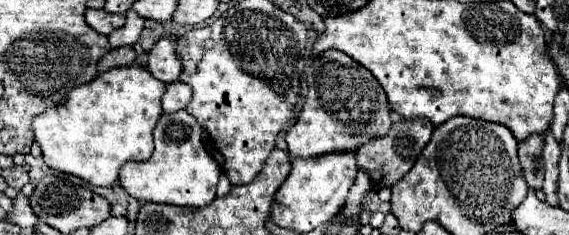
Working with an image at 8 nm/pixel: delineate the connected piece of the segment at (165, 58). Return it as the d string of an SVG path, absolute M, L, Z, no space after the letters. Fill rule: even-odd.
M161 38L149 52L147 68L157 80L161 80L165 84L179 80L179 74L183 68L175 56L175 44L177 44L175 38Z

